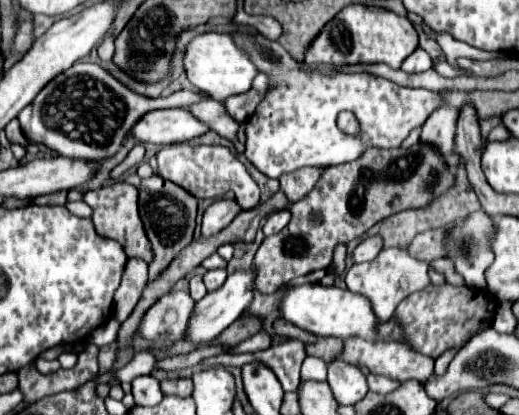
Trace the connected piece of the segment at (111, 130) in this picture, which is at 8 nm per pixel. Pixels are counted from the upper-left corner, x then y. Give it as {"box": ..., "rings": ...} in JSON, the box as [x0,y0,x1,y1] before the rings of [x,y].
{"box":[20,62,208,162],"rings":[[[76,62],[60,76],[52,78],[32,104],[28,104],[20,114],[20,126],[30,142],[44,144],[64,158],[84,160],[84,162],[104,162],[122,148],[124,140],[130,136],[134,124],[150,110],[192,106],[208,96],[196,90],[178,90],[168,98],[144,98],[134,94],[116,78],[112,78],[98,64]]]}

